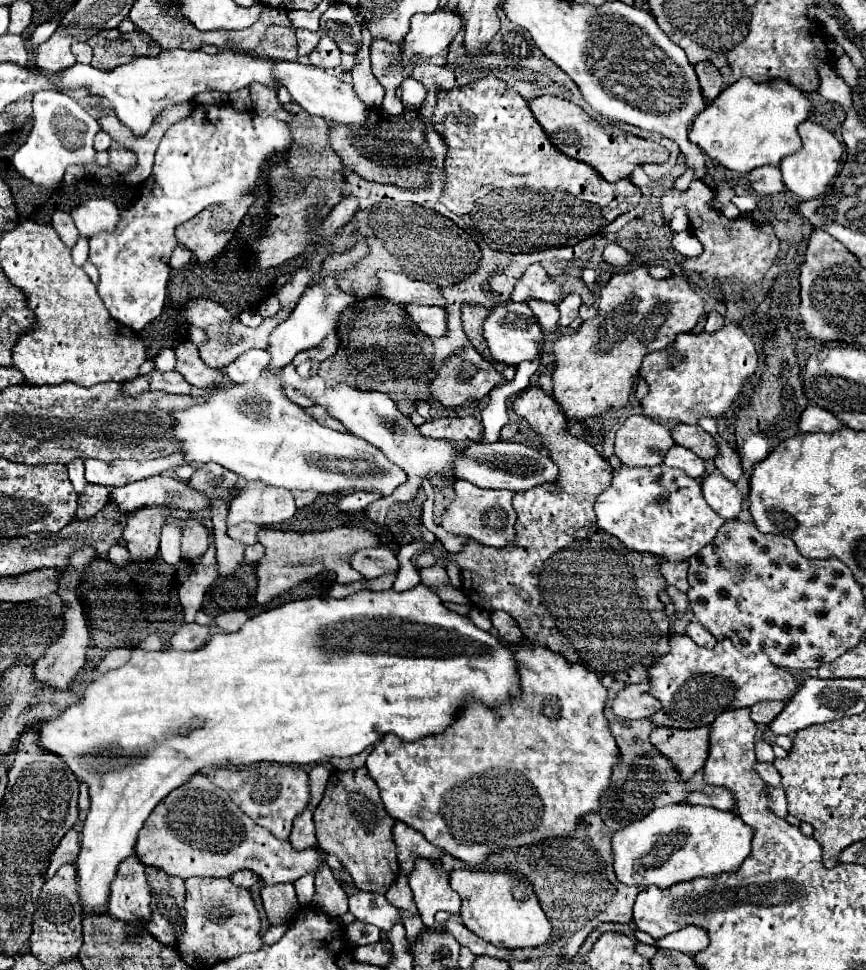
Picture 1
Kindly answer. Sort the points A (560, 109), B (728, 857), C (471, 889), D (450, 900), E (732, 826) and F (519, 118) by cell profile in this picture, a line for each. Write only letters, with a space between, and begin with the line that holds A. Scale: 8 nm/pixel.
A
B E
C
D
F

